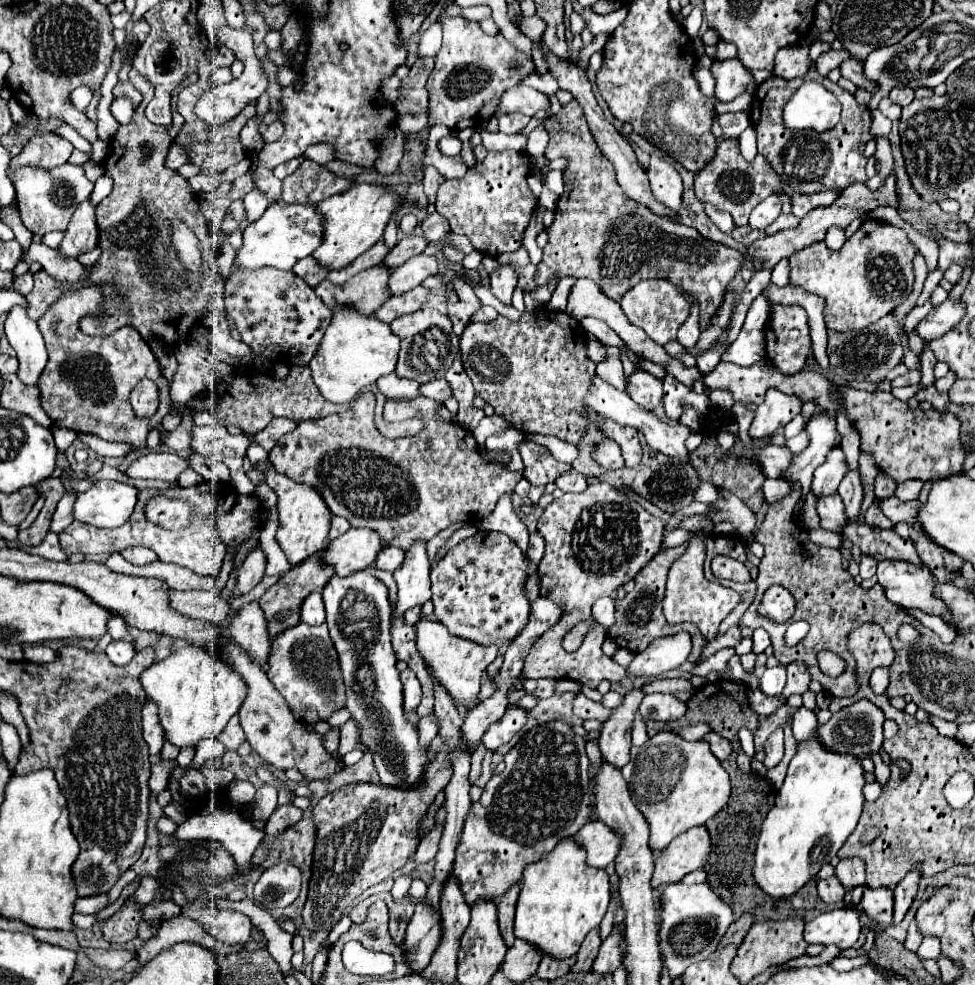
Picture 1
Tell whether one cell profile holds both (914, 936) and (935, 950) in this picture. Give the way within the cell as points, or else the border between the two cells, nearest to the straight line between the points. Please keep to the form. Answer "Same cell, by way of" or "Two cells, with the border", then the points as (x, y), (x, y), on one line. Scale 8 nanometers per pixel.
Two cells, with the border (916, 954), (917, 950), (919, 949), (919, 946), (921, 946), (923, 942), (924, 937)

